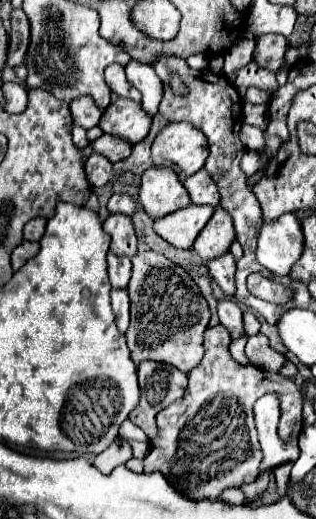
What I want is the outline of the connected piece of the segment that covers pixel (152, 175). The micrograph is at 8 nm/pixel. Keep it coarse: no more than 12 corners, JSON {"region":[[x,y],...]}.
{"region":[[168,167],[140,175],[140,205],[152,219],[190,205]]}

